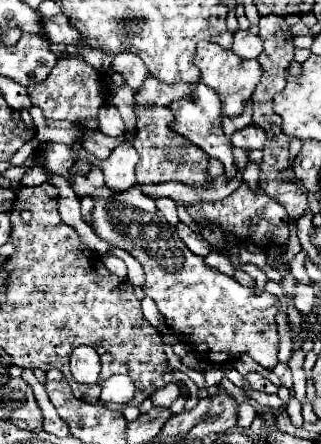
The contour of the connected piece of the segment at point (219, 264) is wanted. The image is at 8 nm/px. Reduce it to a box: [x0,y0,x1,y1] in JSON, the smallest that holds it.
[205,250,235,276]

